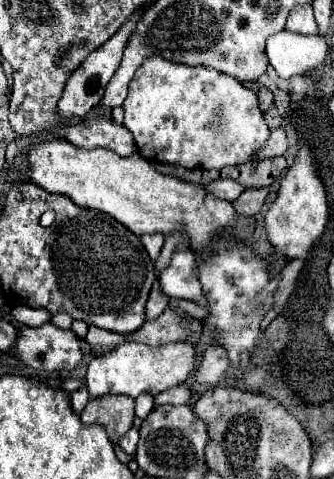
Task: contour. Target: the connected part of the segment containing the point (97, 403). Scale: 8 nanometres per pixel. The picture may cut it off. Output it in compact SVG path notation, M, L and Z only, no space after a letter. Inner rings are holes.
M105 396L93 398L81 412L81 420L85 424L101 424L105 426L109 438L119 442L119 438L133 426L135 418L135 400L129 396Z

